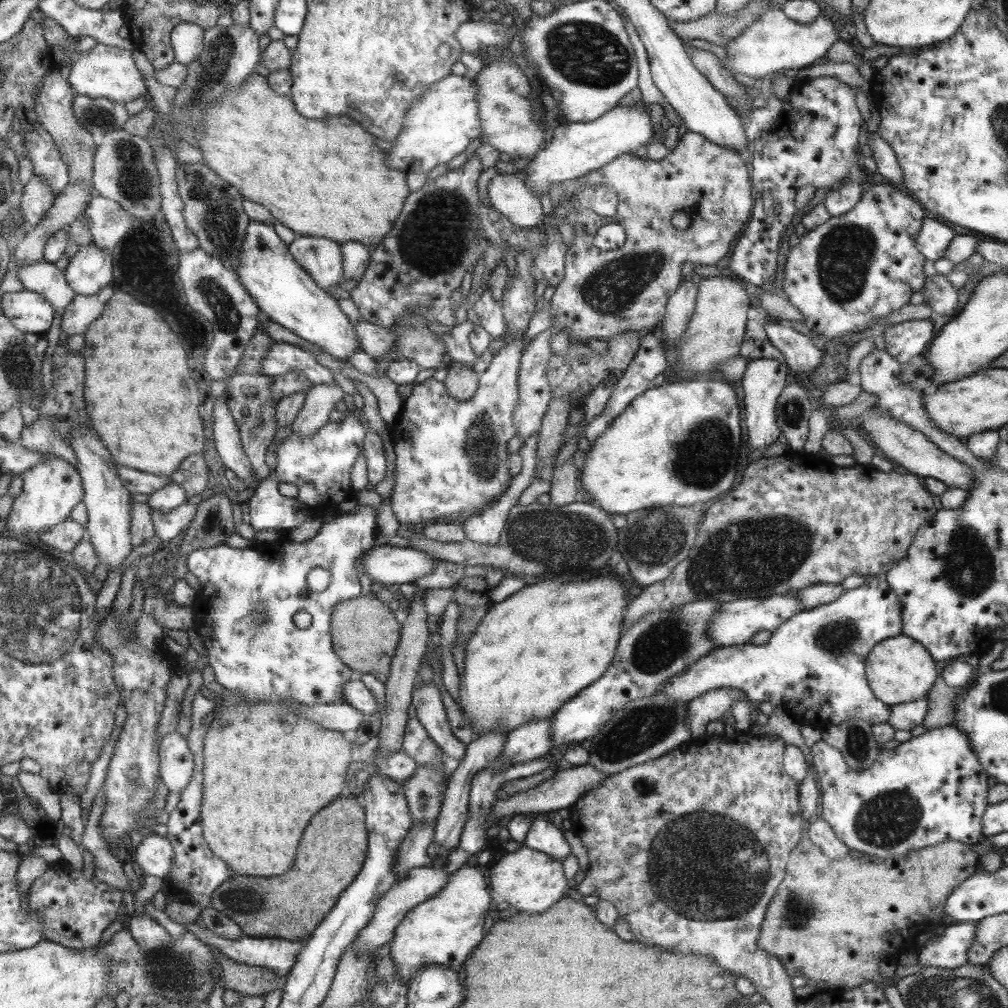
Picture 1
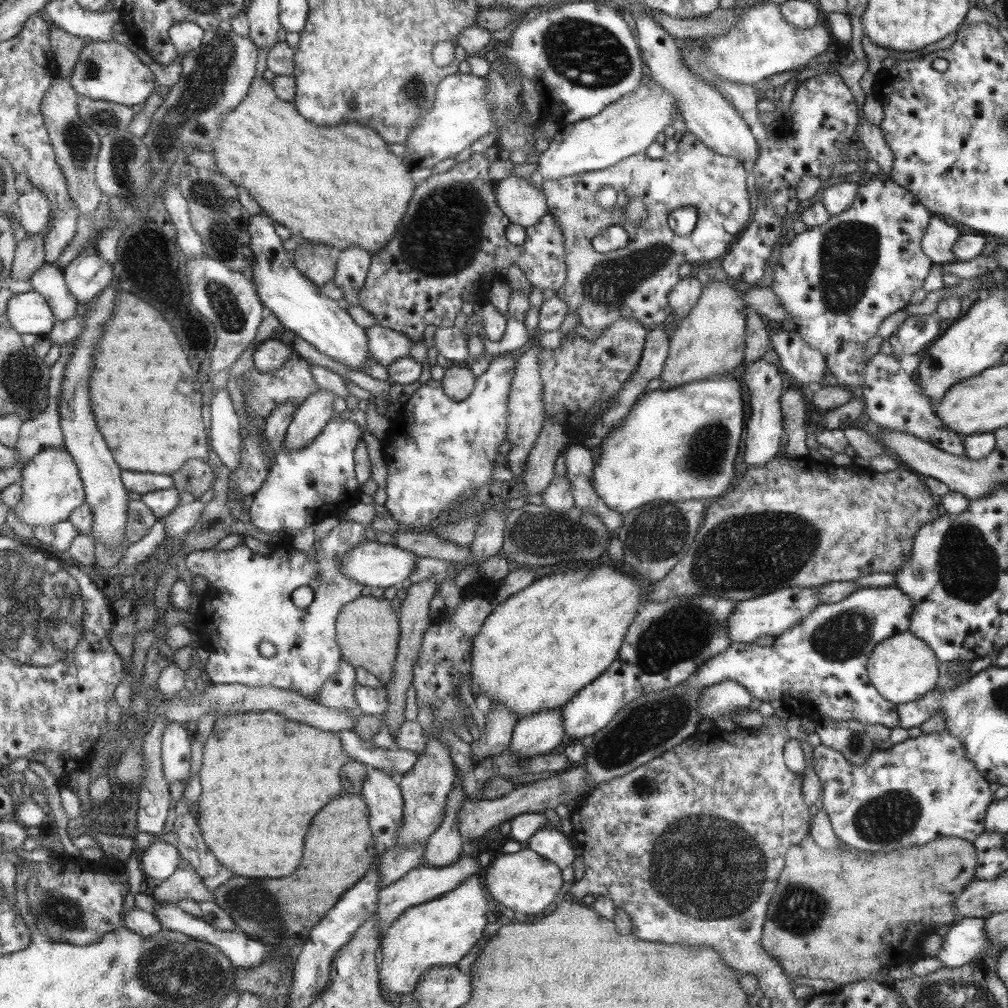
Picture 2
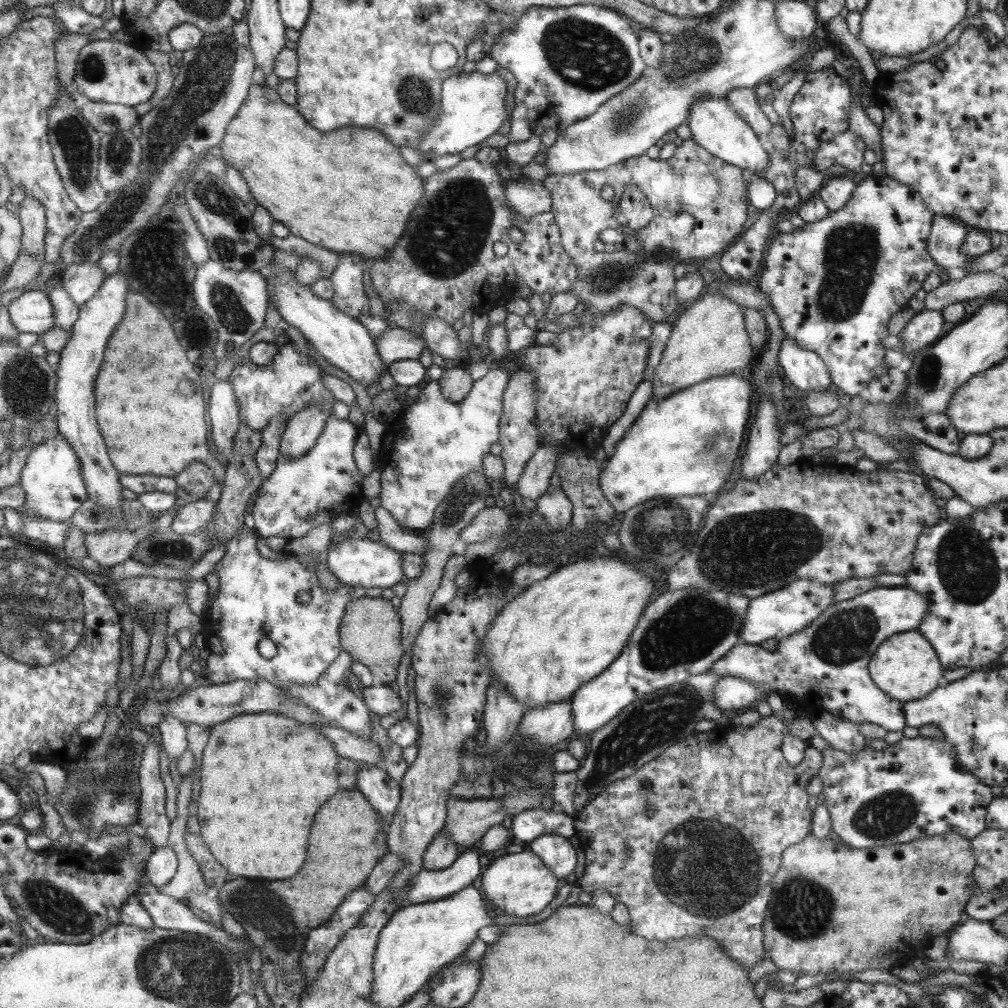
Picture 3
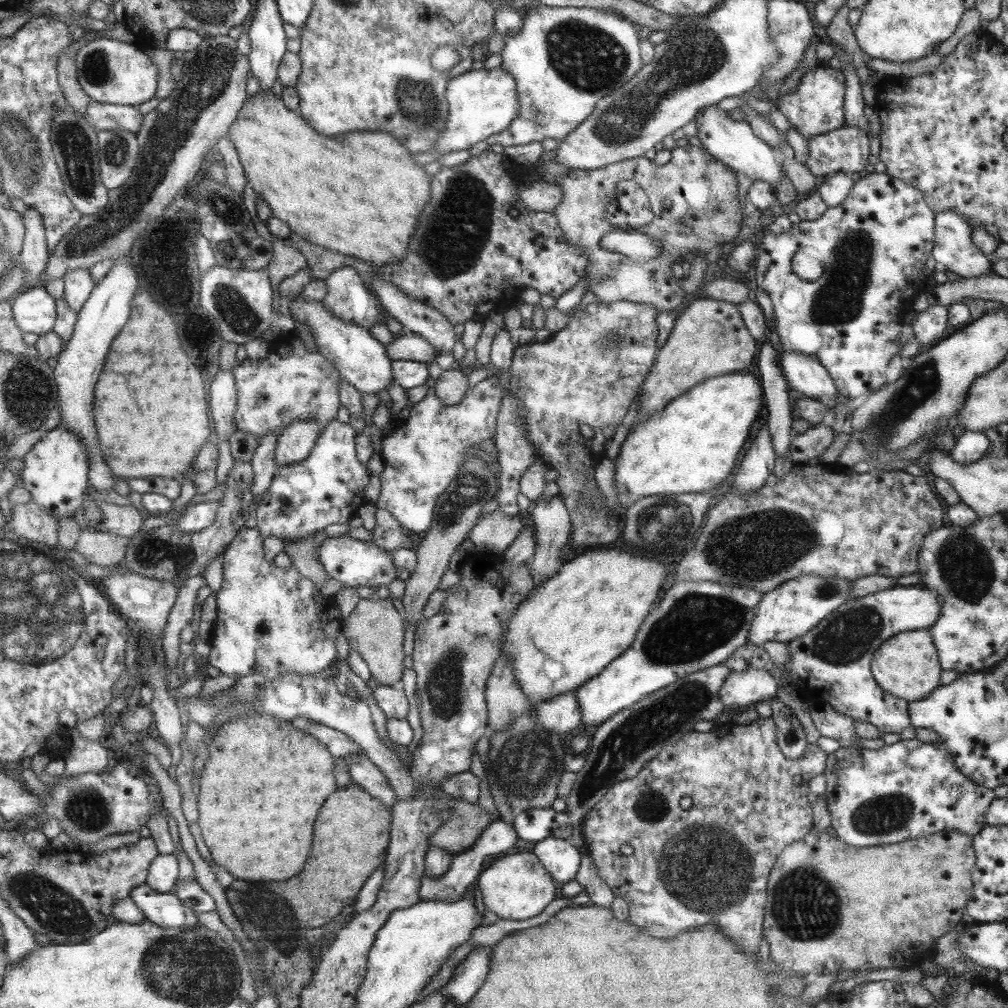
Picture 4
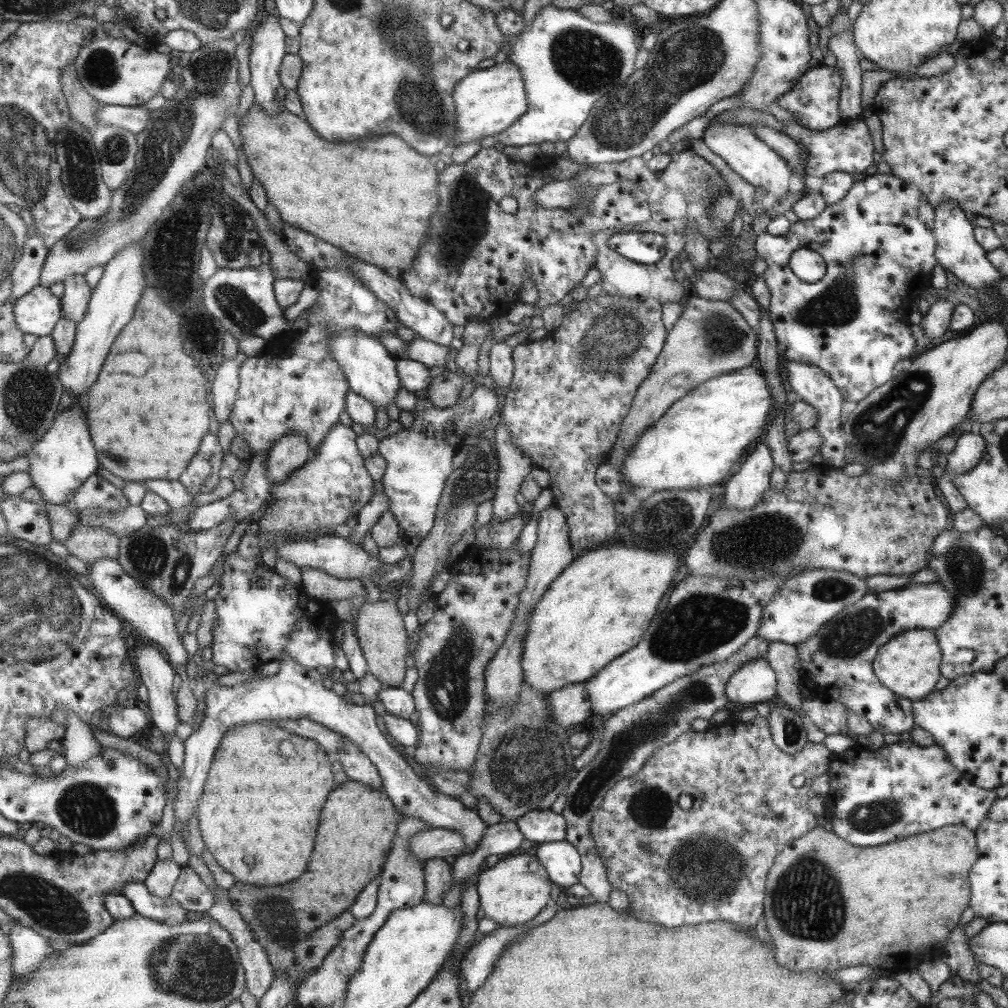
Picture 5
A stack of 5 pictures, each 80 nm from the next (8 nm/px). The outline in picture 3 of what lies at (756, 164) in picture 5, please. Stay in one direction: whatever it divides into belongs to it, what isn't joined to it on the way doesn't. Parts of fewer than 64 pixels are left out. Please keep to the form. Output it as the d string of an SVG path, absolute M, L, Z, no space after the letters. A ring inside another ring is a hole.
M701 98L689 108L686 126L691 132L692 139L701 148L708 150L713 156L724 161L725 164L736 165L741 170L749 170L753 177L758 177L759 172L769 168L769 159L763 148L757 144L755 134L743 122L743 119L734 111L724 98Z

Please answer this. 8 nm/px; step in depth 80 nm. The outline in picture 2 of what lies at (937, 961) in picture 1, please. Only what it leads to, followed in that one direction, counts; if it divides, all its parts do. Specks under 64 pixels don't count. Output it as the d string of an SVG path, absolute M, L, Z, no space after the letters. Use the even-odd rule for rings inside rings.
M957 918L942 938L942 945L934 958L943 967L959 968L973 961L975 957L996 958L1002 948L992 948L984 935L984 919Z

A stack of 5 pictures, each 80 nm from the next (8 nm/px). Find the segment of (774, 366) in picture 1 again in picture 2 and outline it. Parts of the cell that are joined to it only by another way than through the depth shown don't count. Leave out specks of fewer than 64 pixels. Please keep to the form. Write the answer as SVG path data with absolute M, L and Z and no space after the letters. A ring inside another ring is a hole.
M776 356L762 357L755 362L745 364L743 381L748 394L750 416L745 424L744 462L749 467L760 467L779 454L779 440L784 434L781 422L780 404L781 382L784 370Z

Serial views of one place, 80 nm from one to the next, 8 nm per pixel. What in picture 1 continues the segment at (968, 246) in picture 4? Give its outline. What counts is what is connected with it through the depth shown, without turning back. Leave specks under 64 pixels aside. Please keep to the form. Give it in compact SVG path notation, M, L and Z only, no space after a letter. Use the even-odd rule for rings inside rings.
M925 217L920 224L919 231L916 232L915 245L924 255L925 260L935 262L938 258L942 258L943 251L953 235L955 232L951 227Z

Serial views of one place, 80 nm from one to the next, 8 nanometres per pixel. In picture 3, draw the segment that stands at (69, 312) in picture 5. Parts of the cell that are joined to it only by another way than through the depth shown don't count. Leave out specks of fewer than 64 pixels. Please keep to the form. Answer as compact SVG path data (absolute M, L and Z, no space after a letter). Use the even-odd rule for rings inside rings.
M99 261L70 264L61 274L65 288L79 307L87 304L107 279L107 273L100 267Z

